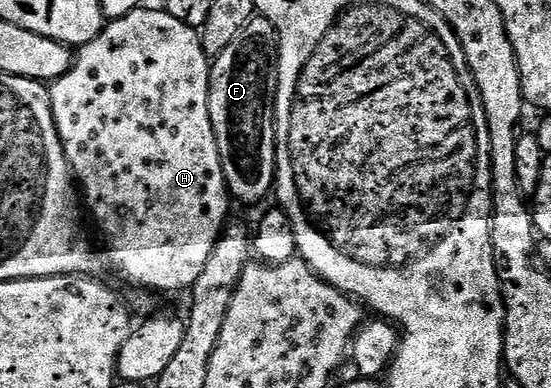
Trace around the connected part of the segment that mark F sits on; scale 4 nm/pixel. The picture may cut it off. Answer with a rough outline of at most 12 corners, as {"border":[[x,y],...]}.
{"border":[[250,19],[210,69],[226,189],[274,189],[274,26]]}

